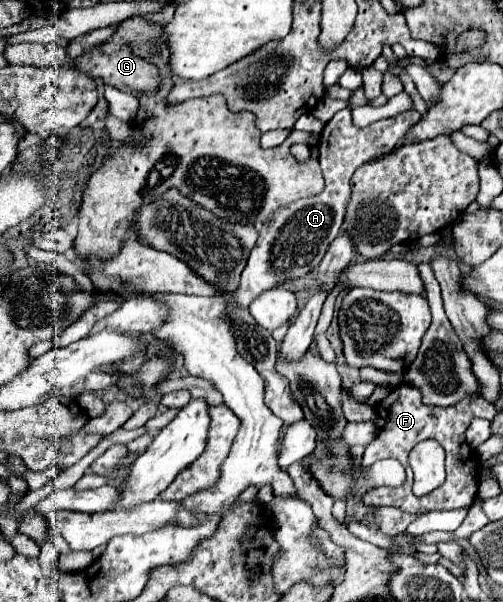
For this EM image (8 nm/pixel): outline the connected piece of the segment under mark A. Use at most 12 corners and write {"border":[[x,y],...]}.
{"border":[[415,109],[355,127],[339,111],[319,135],[325,189],[279,207],[241,287],[315,271],[337,237],[355,169],[395,147]]}

